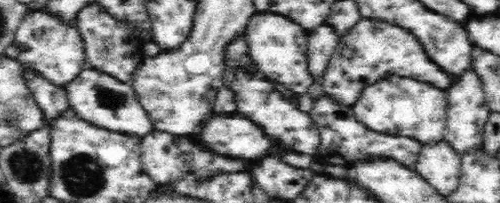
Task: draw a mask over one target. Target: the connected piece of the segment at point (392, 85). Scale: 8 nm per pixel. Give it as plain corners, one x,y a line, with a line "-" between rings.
388,73
383,79
367,85
359,99
353,103
353,111
357,121
363,121
365,127
379,133
393,133
417,137
419,141
441,141
444,139
448,112
446,90
441,91
431,84

